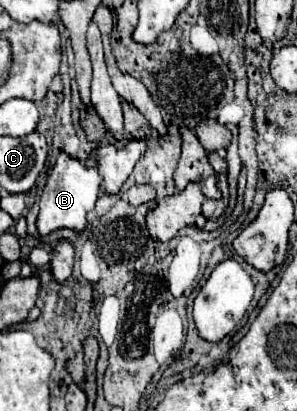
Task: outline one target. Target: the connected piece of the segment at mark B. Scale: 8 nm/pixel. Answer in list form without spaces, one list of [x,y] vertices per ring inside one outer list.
[[[61,152],[55,168],[49,174],[47,186],[43,188],[43,196],[39,202],[39,206],[41,206],[41,212],[37,216],[39,234],[47,236],[59,228],[83,232],[87,226],[87,214],[95,206],[95,200],[99,194],[99,184],[101,184],[101,178],[99,178],[99,172],[95,168],[87,168],[79,160],[73,160],[65,152]]]

